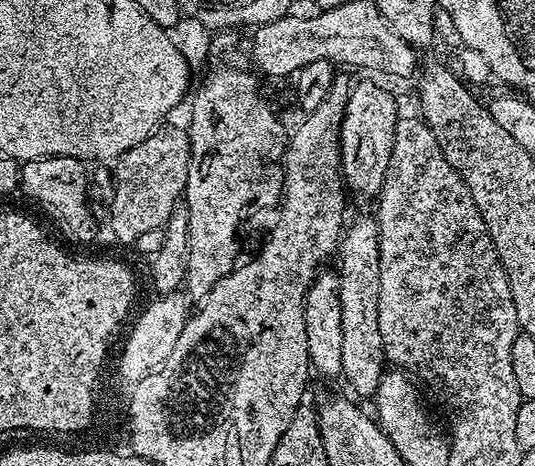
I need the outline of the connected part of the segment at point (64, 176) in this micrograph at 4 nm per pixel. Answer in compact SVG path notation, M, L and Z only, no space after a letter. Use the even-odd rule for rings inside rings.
M40 157L26 161L19 169L19 189L33 201L38 201L47 212L53 213L61 233L69 241L89 241L97 233L97 221L93 218L93 209L89 206L89 177L85 174L86 162L78 157Z

